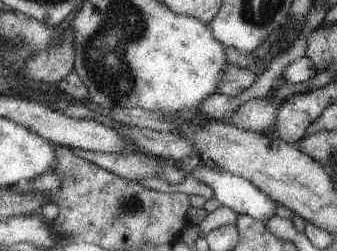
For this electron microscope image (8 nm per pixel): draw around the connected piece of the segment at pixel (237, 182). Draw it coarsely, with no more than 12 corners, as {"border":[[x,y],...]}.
{"border":[[202,161],[189,176],[215,199],[262,221],[279,204],[250,179]]}

